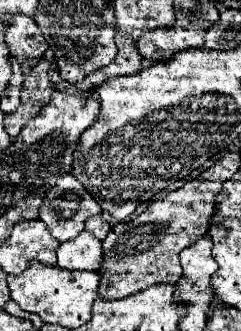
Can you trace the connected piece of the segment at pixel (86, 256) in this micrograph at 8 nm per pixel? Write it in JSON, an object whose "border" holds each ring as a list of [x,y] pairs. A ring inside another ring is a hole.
{"border":[[[80,232],[76,240],[62,242],[58,248],[58,266],[64,270],[90,270],[100,272],[104,256],[102,242],[90,232]]]}

